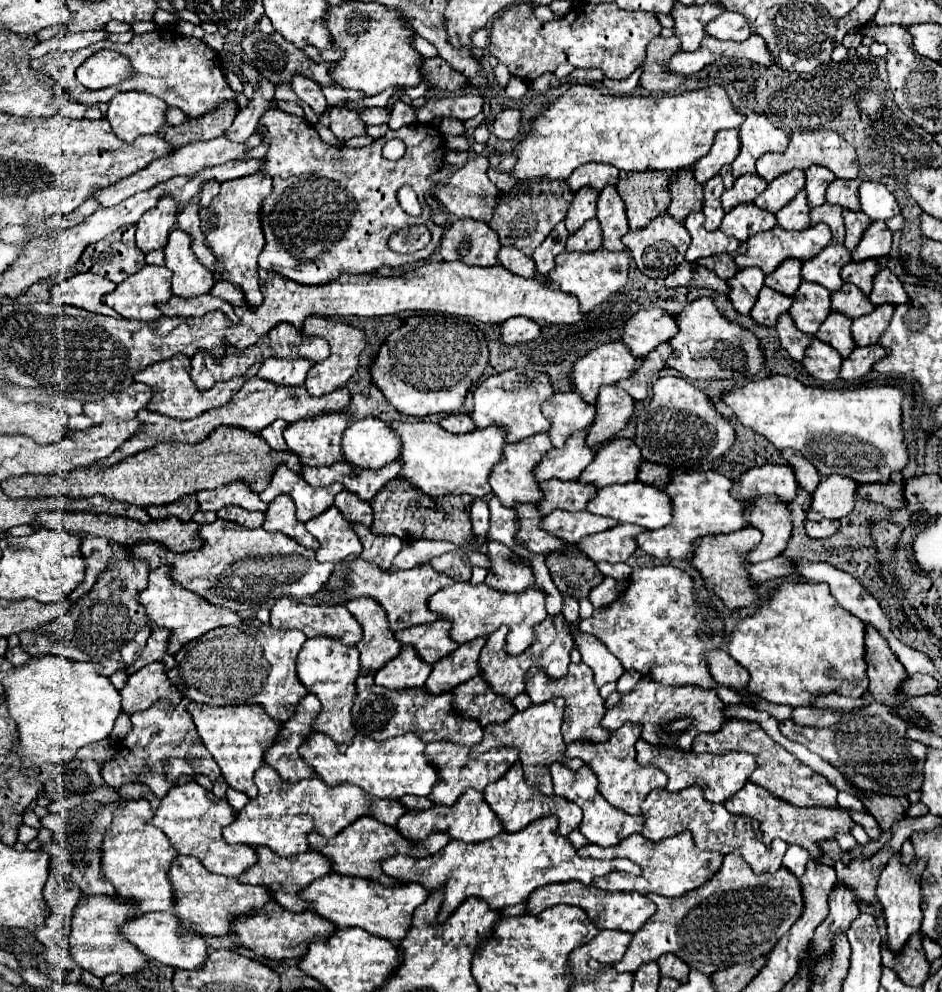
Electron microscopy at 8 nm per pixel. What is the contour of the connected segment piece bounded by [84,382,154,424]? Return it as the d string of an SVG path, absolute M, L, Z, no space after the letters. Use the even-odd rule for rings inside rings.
M134 382L126 390L120 390L118 394L112 394L108 398L102 398L98 402L84 404L84 414L88 414L94 424L102 424L104 420L130 420L136 418L138 410L146 408L146 402L150 402L150 386L142 382Z

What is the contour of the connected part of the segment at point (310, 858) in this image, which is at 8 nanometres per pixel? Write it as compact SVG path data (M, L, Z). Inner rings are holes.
M256 846L256 852L258 852L258 862L250 870L246 870L238 880L246 882L246 884L268 886L274 892L274 900L282 908L286 908L290 912L304 912L304 910L308 910L310 902L302 900L300 892L310 882L314 882L316 878L322 878L322 876L326 876L326 874L332 872L332 862L324 854L314 852L314 850L308 850L304 854L296 854L296 856L288 856L288 858L280 858L272 850L266 850L266 846Z

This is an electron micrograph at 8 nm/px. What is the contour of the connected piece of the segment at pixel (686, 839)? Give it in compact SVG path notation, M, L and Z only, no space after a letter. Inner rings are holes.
M680 832L680 834L676 834L672 838L664 838L660 842L650 842L642 834L632 834L630 838L624 838L620 844L608 846L608 848L588 844L588 846L580 848L578 854L592 856L592 858L628 858L642 868L640 876L626 874L626 872L610 872L608 876L596 878L592 882L592 886L612 890L612 892L614 890L626 890L626 892L636 890L640 894L654 892L660 896L682 896L690 890L702 886L704 882L708 882L714 876L714 872L718 872L722 868L722 862L724 862L724 854L698 850L698 846L694 846L694 838L690 832Z

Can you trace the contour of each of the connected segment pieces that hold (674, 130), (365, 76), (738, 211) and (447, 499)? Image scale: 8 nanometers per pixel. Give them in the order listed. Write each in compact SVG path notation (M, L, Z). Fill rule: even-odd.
M572 84L570 90L560 96L536 122L530 134L516 148L518 162L512 176L524 178L568 178L578 166L588 162L606 162L624 172L636 170L666 170L676 172L678 168L692 166L700 160L714 144L714 136L722 128L738 128L738 112L724 86L708 86L702 90L690 90L678 96L612 96L602 94L592 84Z
M354 2L342 6L330 6L328 14L328 30L334 36L334 46L344 48L346 56L332 70L332 78L342 88L364 90L368 96L380 94L388 86L418 86L422 82L422 74L418 66L422 64L422 56L414 52L412 38L414 32L394 14L394 10L386 10L386 6L378 6L376 2Z
M746 204L746 206L736 206L734 210L730 210L724 220L720 230L726 236L732 236L740 242L746 242L748 236L770 230L776 226L776 216L754 206L754 204Z
M394 478L370 500L370 506L374 510L372 532L374 534L394 534L394 536L400 536L404 542L430 538L430 540L450 540L462 546L464 542L472 538L470 502L472 498L466 494L432 498L428 494L422 494L408 480Z

